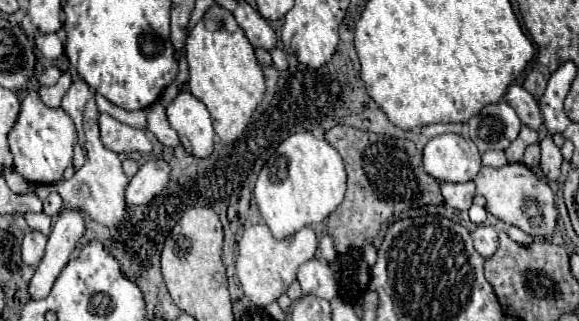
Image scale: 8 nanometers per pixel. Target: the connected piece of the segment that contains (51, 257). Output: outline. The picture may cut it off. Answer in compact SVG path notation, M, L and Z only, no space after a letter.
M65 209L59 213L59 217L53 223L53 231L47 239L45 255L29 281L31 299L43 299L49 295L55 279L71 259L71 253L75 251L83 233L85 233L85 221L77 211Z

